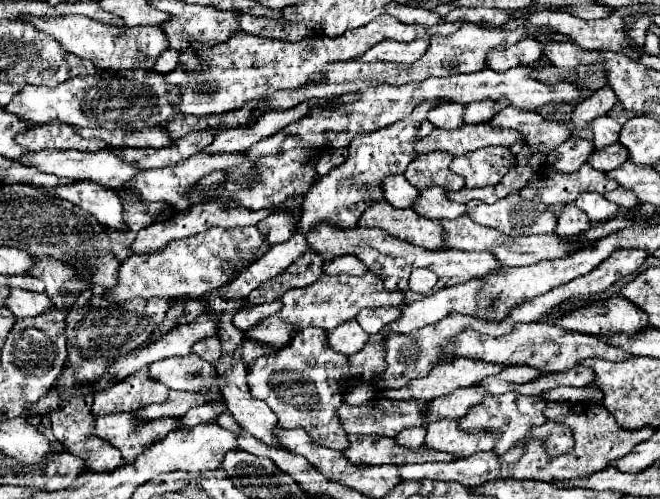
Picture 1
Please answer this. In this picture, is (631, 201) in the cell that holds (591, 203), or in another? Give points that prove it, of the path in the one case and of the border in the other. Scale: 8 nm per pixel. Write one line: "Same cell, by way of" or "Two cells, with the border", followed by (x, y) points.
Two cells, with the border (605, 195), (606, 199), (609, 199), (610, 201), (616, 203), (620, 211)

